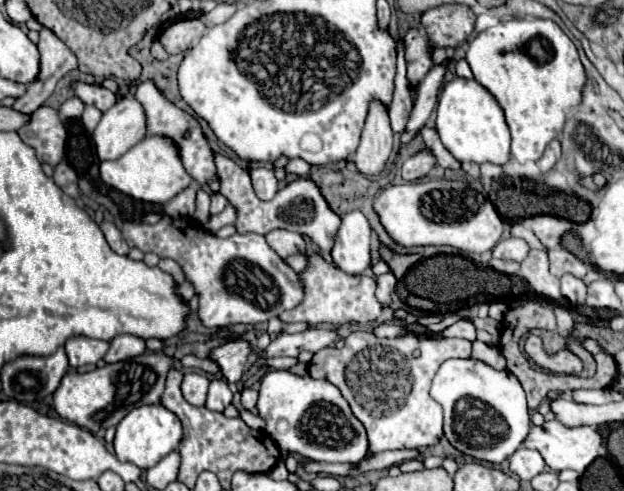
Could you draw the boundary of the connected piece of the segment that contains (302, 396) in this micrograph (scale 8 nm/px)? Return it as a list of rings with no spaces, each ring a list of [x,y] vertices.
[[[269,371],[261,379],[257,409],[259,417],[265,419],[267,423],[265,431],[271,435],[277,447],[281,447],[281,451],[299,453],[301,457],[307,457],[311,461],[325,461],[325,463],[357,463],[367,453],[367,435],[363,431],[363,425],[359,423],[359,419],[355,419],[355,415],[351,415],[349,403],[343,399],[341,391],[327,381],[303,379],[289,371]]]

